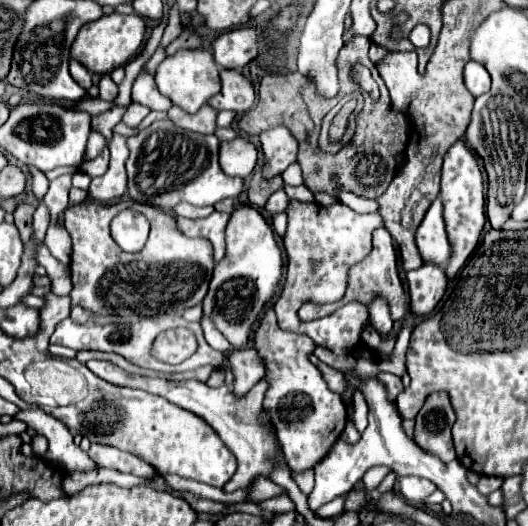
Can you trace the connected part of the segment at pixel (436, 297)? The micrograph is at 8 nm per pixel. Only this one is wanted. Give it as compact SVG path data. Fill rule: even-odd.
M424 262L420 268L410 270L406 274L406 280L410 294L410 310L416 316L430 314L444 296L448 286L446 270L430 262Z

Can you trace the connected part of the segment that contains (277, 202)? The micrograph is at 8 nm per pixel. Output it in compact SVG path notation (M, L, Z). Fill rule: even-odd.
M280 188L280 190L276 190L276 192L268 198L266 210L268 210L268 212L282 212L282 210L286 208L286 204L288 204L288 196L286 196L286 192Z

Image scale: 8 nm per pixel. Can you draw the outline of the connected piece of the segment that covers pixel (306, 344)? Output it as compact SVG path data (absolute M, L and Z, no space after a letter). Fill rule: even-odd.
M274 310L266 312L254 338L254 348L268 366L264 378L270 386L264 396L264 410L272 418L286 462L294 472L312 470L338 440L346 424L346 406L340 406L340 396L330 392L322 372L308 360L315 347L310 337L281 330Z

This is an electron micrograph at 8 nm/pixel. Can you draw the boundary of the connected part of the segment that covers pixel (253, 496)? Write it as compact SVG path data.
M258 476L252 480L252 484L248 486L248 500L246 502L252 502L252 504L260 504L268 498L274 498L274 496L280 496L280 494L286 494L284 488L276 486L270 478L266 476Z

